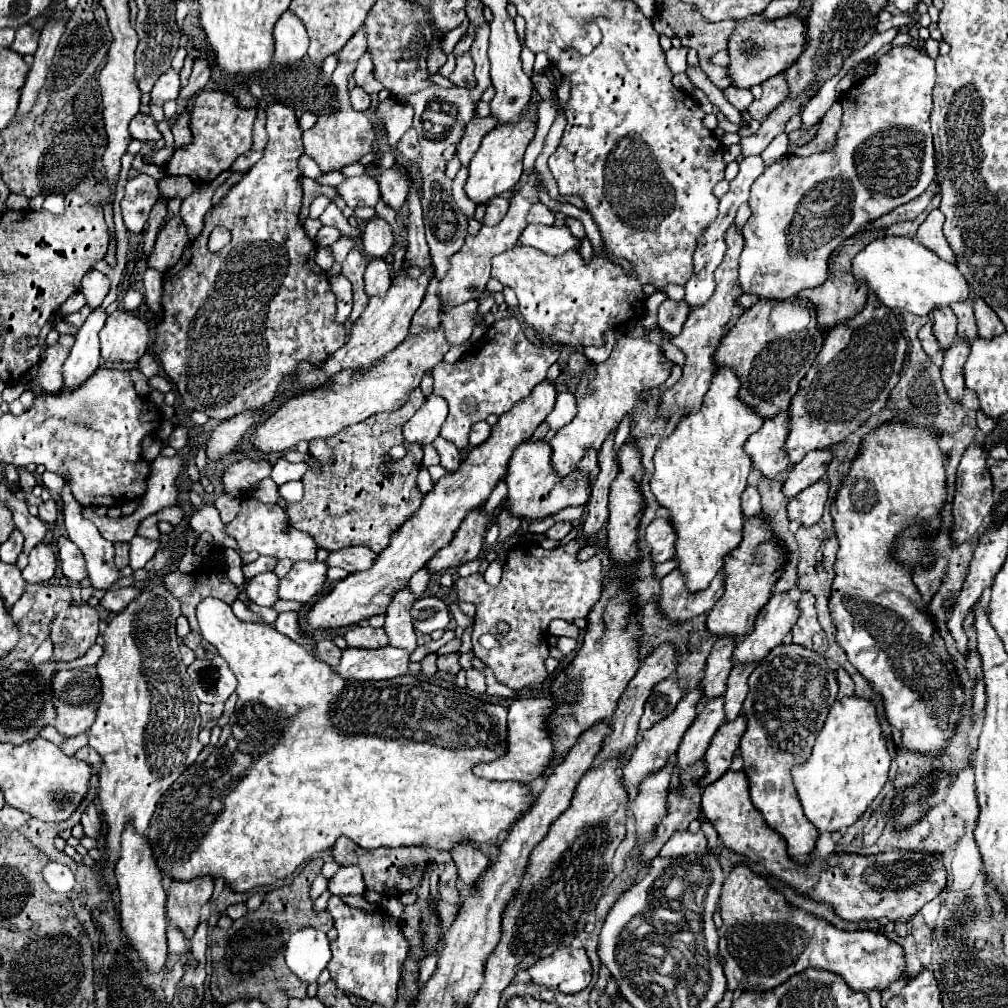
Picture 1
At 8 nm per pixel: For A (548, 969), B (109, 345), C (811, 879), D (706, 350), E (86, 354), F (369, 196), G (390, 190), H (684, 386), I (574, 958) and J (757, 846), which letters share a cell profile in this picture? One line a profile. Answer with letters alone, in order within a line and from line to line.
A I
B
C J
D H
E
F
G

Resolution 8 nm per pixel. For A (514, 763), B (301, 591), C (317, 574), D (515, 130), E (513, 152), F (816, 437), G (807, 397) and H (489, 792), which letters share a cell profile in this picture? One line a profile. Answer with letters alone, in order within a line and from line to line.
A
B C
D E
F G
H

